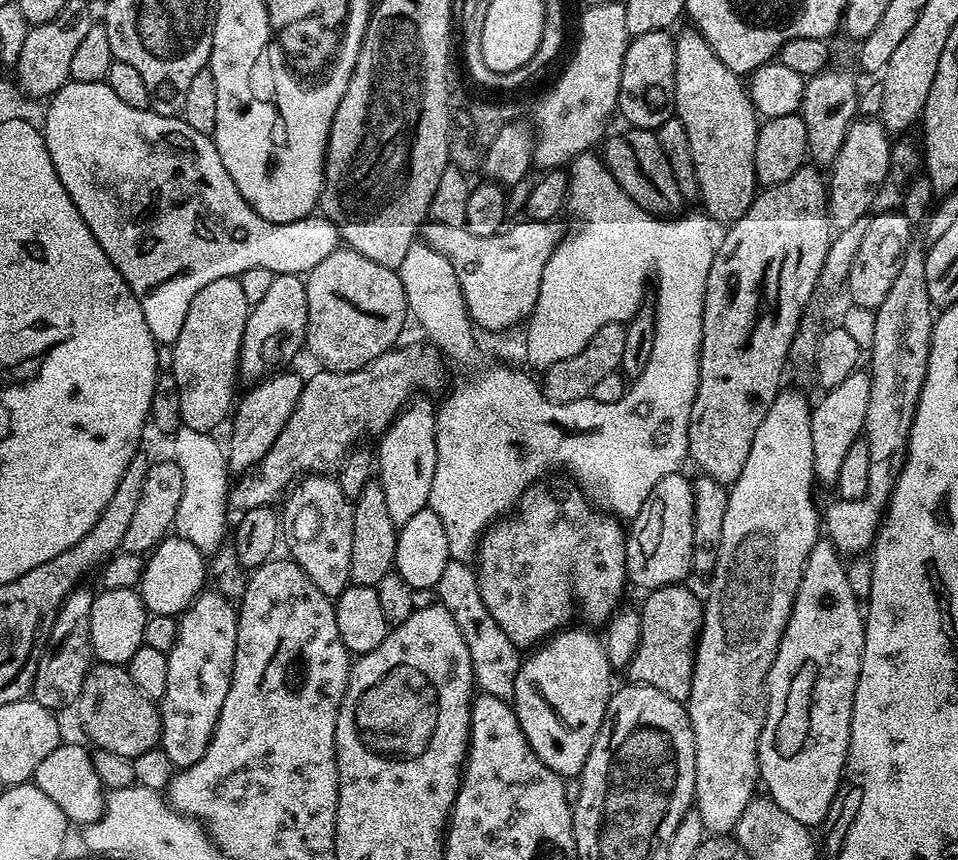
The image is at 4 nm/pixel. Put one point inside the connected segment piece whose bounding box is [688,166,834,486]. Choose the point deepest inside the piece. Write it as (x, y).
(764, 271)

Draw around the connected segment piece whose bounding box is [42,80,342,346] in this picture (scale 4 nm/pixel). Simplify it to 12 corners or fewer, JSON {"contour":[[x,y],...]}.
{"contour":[[72,80],[42,131],[157,345],[194,294],[307,274],[321,214],[259,216],[215,139]]}

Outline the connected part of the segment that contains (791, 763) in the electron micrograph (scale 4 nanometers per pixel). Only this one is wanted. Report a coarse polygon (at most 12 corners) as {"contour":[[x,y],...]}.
{"contour":[[810,550],[768,671],[760,780],[827,821],[844,778],[865,613]]}

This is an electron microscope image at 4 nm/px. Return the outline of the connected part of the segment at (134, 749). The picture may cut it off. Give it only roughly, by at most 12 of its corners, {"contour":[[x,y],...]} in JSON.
{"contour":[[93,663],[74,712],[101,752],[160,743],[157,701],[127,667]]}

